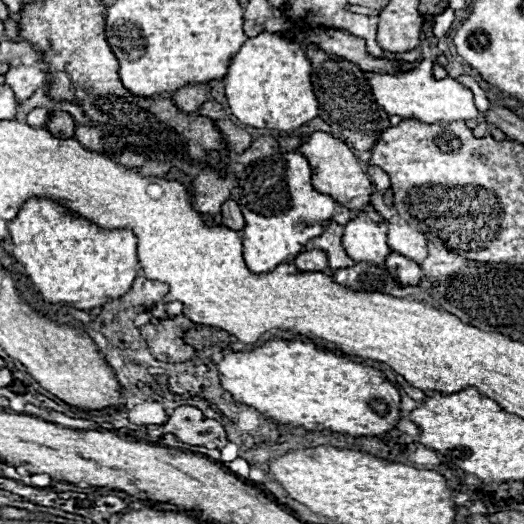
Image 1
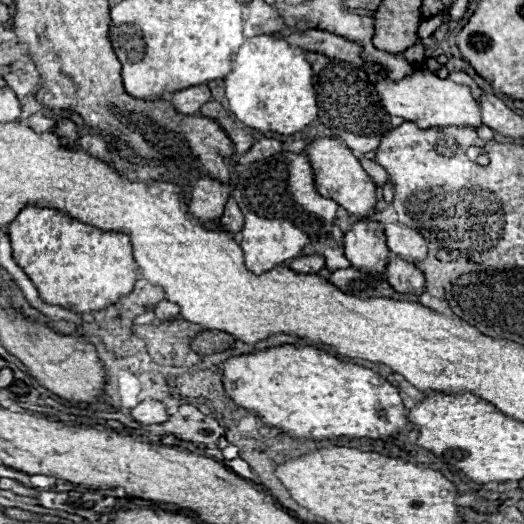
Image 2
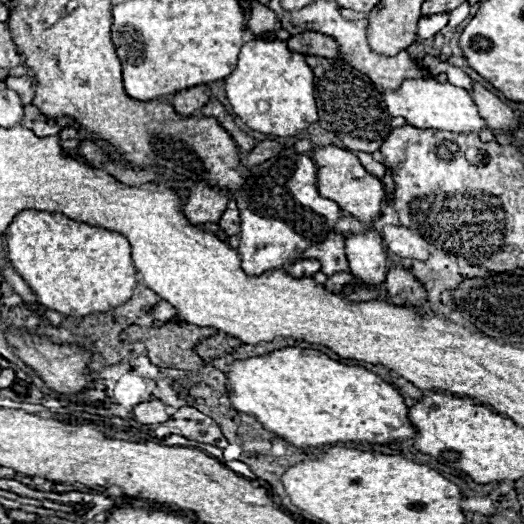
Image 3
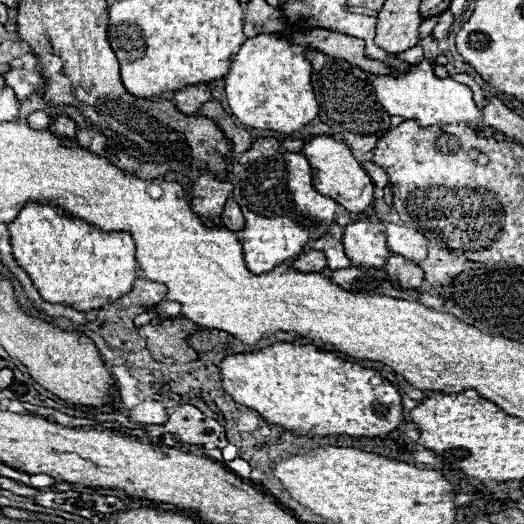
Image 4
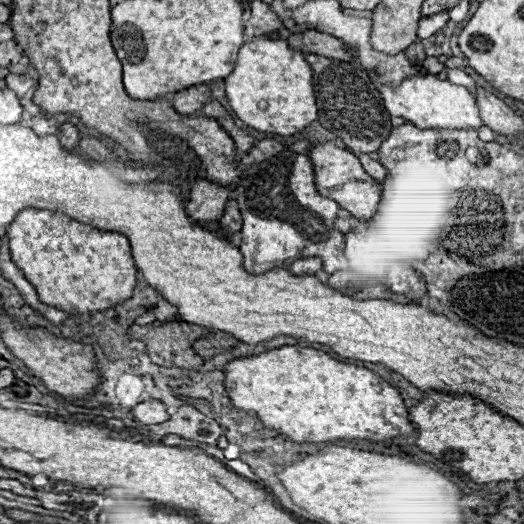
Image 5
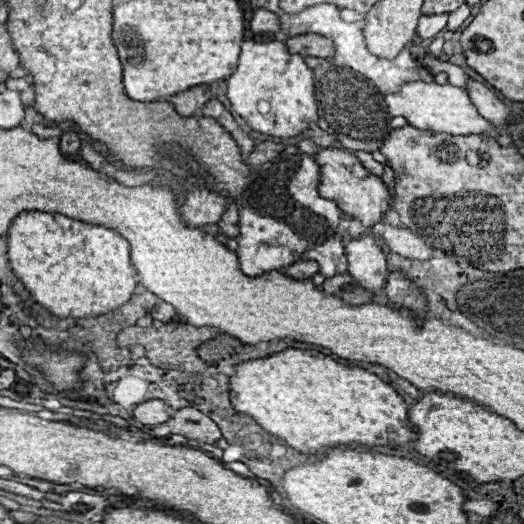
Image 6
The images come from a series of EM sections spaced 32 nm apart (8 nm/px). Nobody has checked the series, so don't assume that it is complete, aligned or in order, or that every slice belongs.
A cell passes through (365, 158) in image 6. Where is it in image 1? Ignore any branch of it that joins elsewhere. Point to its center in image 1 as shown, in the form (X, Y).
(381, 180)

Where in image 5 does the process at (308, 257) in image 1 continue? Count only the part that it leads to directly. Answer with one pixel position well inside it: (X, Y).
(303, 266)

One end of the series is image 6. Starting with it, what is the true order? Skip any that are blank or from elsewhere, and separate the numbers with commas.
6, 3, 5, 2, 4, 1

